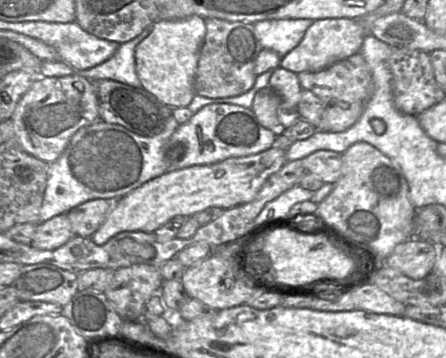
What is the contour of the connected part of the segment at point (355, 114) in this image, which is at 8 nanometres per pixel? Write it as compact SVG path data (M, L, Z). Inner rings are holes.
M361 52L317 72L297 74L300 86L313 92L323 104L323 114L317 130L338 133L350 128L362 115L372 93L372 75Z

